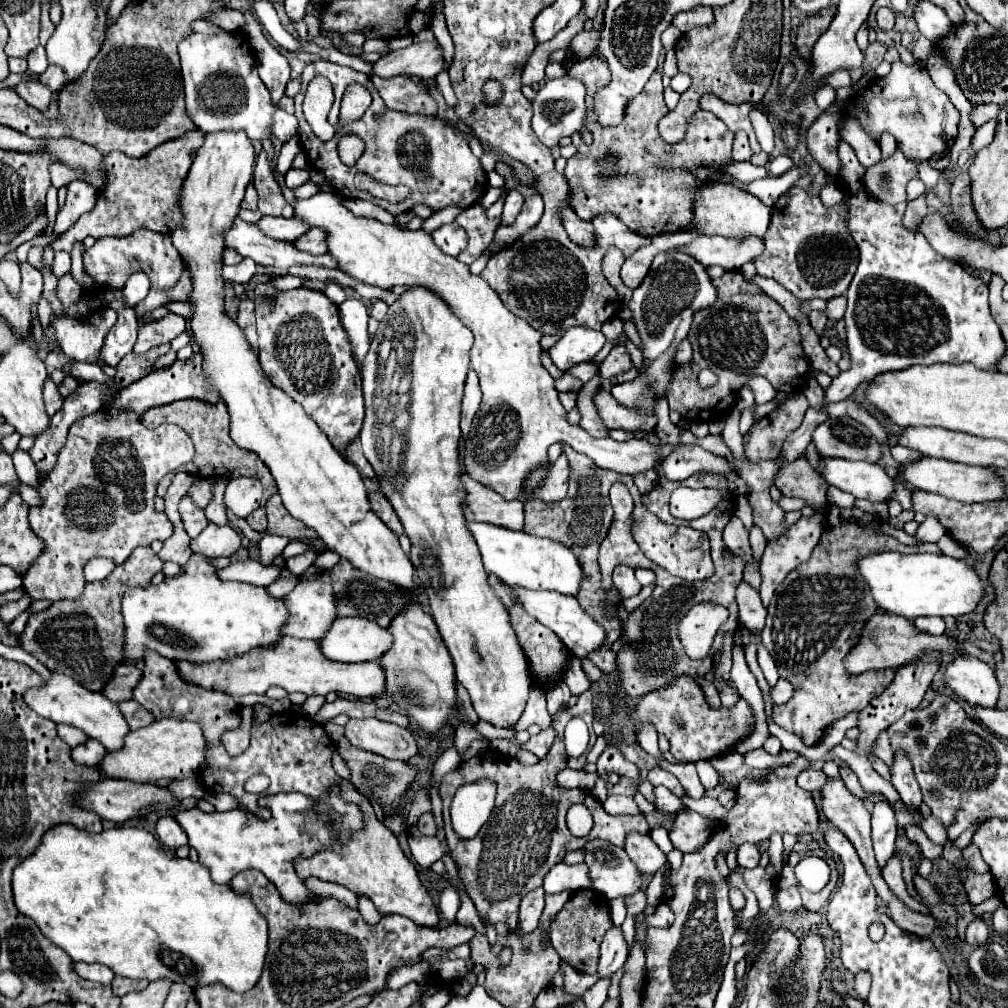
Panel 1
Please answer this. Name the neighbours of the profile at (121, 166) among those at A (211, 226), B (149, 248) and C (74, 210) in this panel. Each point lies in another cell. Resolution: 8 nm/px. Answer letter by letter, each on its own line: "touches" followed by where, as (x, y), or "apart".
A: touches (182, 184)
B: touches (133, 232)
C: touches (84, 212)

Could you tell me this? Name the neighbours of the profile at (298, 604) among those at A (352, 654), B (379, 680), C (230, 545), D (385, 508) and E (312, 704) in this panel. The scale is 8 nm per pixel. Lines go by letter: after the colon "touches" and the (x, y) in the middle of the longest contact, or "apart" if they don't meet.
A: touches (329, 629)
B: touches (302, 638)
C: apart
D: apart
E: apart

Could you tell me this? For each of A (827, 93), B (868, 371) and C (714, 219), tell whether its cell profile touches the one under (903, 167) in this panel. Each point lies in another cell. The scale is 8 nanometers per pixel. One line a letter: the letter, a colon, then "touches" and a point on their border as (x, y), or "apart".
A: apart
B: touches (874, 196)
C: apart

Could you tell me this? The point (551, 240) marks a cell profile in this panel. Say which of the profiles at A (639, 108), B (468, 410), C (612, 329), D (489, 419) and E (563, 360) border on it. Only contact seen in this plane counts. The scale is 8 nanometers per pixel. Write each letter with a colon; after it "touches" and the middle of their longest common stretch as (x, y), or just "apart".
A: touches (622, 223)
B: apart
C: touches (606, 320)
D: touches (507, 308)
E: touches (581, 326)

